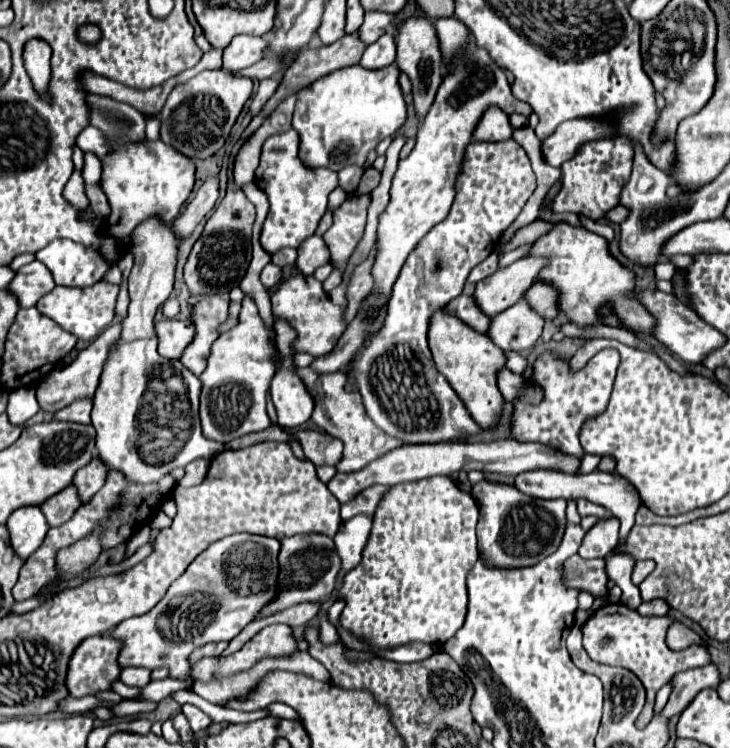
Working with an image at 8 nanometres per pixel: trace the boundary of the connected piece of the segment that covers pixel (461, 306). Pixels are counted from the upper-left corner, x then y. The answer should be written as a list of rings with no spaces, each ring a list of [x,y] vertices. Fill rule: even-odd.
[[[458,295],[456,299],[452,299],[448,305],[448,311],[452,311],[454,315],[458,315],[458,319],[462,319],[466,325],[470,325],[472,329],[480,331],[480,333],[486,333],[488,327],[490,327],[490,319],[488,315],[484,315],[480,311],[480,307],[476,305],[474,297],[468,297],[468,295]]]

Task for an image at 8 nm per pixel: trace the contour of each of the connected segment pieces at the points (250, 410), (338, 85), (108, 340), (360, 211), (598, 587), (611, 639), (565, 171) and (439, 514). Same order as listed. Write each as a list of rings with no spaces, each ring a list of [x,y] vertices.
[[[246,297],[242,301],[238,323],[216,339],[208,357],[208,367],[200,375],[200,421],[206,439],[230,443],[232,439],[270,427],[270,417],[266,413],[266,393],[276,373],[274,339],[276,333],[264,327],[256,303]]]
[[[360,65],[338,69],[310,85],[298,91],[298,101],[296,101],[296,111],[292,119],[292,127],[300,135],[300,151],[298,157],[302,157],[304,167],[326,167],[332,171],[340,171],[346,165],[364,165],[366,155],[370,149],[374,149],[384,137],[394,135],[404,119],[406,119],[406,103],[398,85],[398,75],[400,69],[396,65],[370,71]]]
[[[122,322],[110,325],[94,343],[90,343],[86,349],[80,351],[78,359],[68,365],[68,367],[62,367],[62,369],[54,369],[36,389],[36,399],[38,399],[38,405],[42,411],[50,411],[50,413],[56,413],[64,407],[68,407],[74,399],[80,399],[80,397],[92,397],[96,387],[98,387],[98,379],[100,379],[100,373],[102,373],[102,365],[108,357],[108,351],[110,351],[110,345],[119,339],[122,330]]]
[[[370,193],[354,195],[346,199],[338,211],[334,211],[334,223],[324,233],[324,241],[330,249],[330,263],[340,273],[346,271],[348,259],[358,247],[364,227],[366,227],[366,209],[370,205]]]
[[[574,555],[570,557],[566,563],[564,563],[564,583],[570,585],[570,587],[576,587],[576,589],[588,589],[594,597],[600,597],[604,595],[604,601],[608,603],[606,599],[606,583],[608,583],[608,577],[606,577],[606,559],[582,559],[580,555]]]
[[[614,603],[614,605],[600,607],[582,627],[584,647],[586,647],[586,652],[592,660],[630,669],[634,675],[638,675],[638,679],[646,687],[646,705],[644,705],[642,713],[636,721],[636,727],[640,729],[652,719],[654,697],[662,685],[670,683],[670,679],[680,671],[702,667],[706,663],[710,663],[710,655],[704,647],[692,645],[684,651],[668,649],[666,629],[670,627],[670,623],[674,623],[674,619],[670,615],[666,615],[666,617],[642,617],[638,611],[628,609],[622,603]]]
[[[598,139],[578,147],[576,155],[562,165],[562,189],[552,203],[552,211],[570,211],[590,219],[604,217],[620,201],[620,191],[632,171],[632,157],[634,149],[630,147],[628,139]]]
[[[430,477],[390,487],[374,513],[374,533],[370,533],[362,551],[360,565],[344,575],[342,587],[336,593],[336,599],[346,603],[340,625],[362,639],[370,639],[374,647],[396,647],[410,641],[442,645],[464,625],[468,605],[466,575],[478,557],[478,507],[472,495],[460,491],[450,481],[448,477]]]

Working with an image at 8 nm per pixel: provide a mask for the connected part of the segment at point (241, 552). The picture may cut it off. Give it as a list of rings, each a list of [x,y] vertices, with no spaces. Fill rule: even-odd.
[[[234,533],[202,551],[168,589],[166,597],[146,615],[122,621],[110,635],[124,641],[118,663],[122,667],[168,667],[170,677],[188,677],[190,665],[188,655],[194,647],[206,645],[210,641],[232,641],[248,623],[252,623],[264,605],[268,605],[278,595],[278,551],[280,541],[270,537],[260,537],[252,533]]]

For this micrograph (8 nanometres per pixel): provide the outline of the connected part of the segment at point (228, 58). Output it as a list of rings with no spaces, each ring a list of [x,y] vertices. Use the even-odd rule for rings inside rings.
[[[236,35],[232,43],[224,49],[224,69],[240,71],[264,57],[266,51],[266,37],[252,37],[252,35]]]

